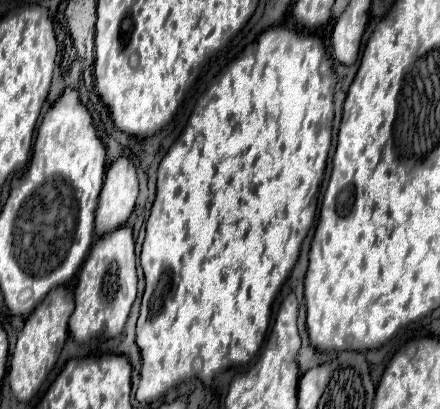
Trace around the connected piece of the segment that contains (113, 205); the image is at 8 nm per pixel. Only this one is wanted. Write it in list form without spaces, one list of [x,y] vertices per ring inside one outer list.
[[[118,158],[110,164],[100,192],[100,202],[96,210],[94,234],[100,238],[116,228],[120,228],[134,210],[138,198],[138,176],[136,166],[130,158]]]

